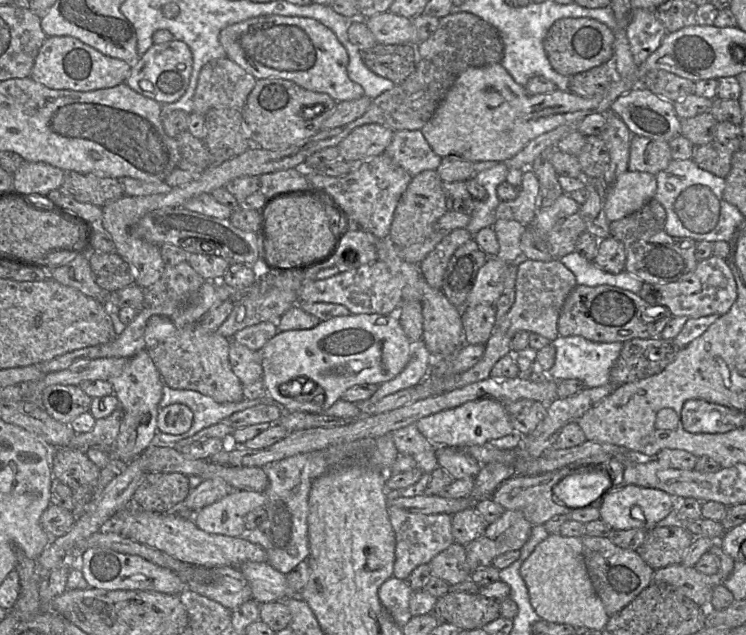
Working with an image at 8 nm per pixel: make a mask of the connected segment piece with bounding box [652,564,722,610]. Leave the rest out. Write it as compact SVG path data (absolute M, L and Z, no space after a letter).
M675 564L654 570L652 583L666 583L676 587L702 608L711 607L712 590L722 580L716 575L706 575L694 567Z

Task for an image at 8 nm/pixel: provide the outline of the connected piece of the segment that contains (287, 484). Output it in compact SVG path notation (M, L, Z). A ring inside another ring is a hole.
M391 434L377 438L365 438L331 446L324 450L297 454L261 467L268 477L269 485L263 492L267 498L264 505L266 518L253 530L245 529L239 538L258 544L266 550L267 563L283 574L295 569L310 554L308 539L309 493L313 481L331 468L364 463L379 470L386 479L393 474L389 467L395 461L398 450Z

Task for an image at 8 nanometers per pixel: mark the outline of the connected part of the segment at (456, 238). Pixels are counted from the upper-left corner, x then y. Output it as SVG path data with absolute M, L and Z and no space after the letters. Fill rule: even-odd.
M466 228L455 229L436 245L419 264L421 273L430 287L441 289L447 264L454 252L468 240L473 239Z

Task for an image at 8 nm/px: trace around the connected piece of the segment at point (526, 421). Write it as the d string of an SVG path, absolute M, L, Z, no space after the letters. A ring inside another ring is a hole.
M530 399L508 402L504 405L514 430L521 435L533 432L547 414L545 404Z

